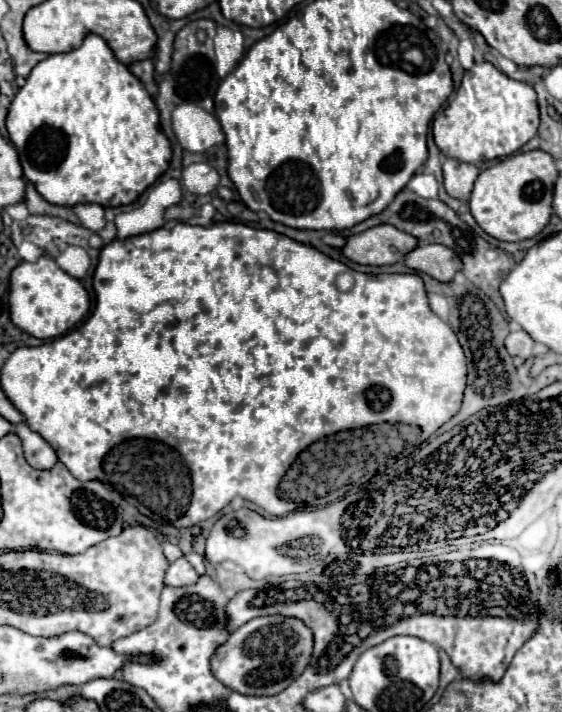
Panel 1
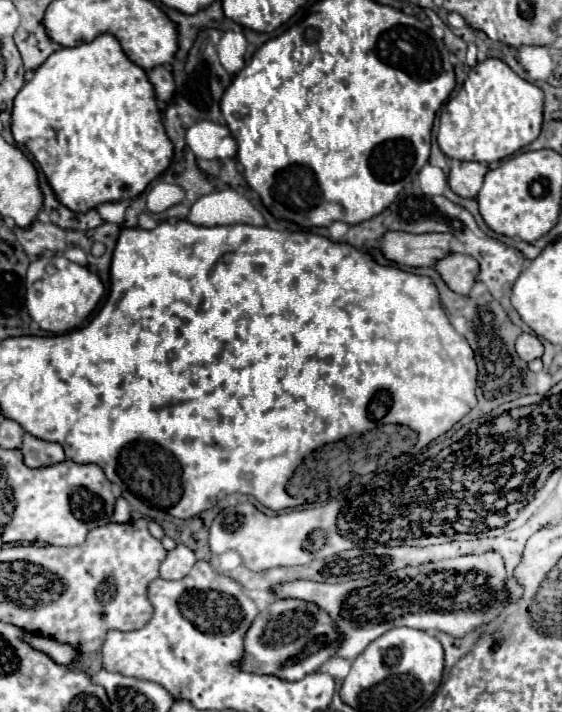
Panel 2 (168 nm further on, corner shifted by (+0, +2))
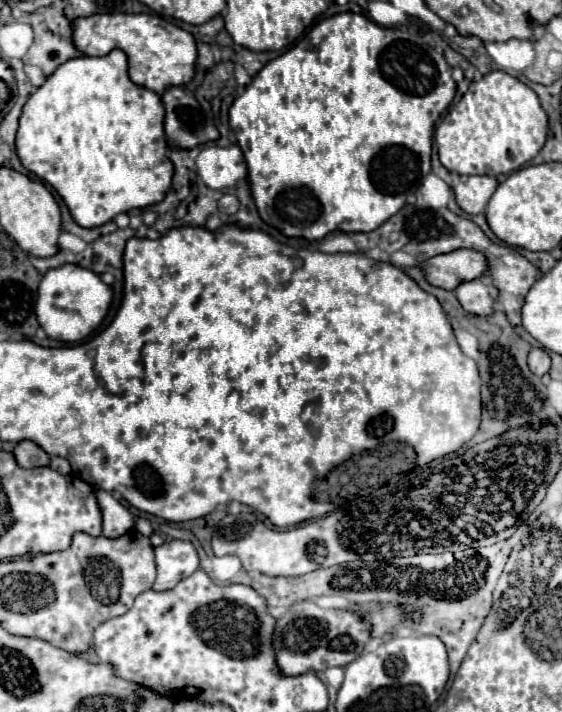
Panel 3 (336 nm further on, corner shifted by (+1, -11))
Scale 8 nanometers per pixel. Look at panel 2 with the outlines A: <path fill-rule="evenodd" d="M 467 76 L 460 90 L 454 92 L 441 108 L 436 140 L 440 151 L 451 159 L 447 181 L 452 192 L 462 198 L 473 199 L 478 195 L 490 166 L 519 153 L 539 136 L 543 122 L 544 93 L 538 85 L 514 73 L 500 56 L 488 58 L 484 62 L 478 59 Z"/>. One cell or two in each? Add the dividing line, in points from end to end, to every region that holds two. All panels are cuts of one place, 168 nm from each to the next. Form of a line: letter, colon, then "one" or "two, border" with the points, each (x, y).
A: two, border (451, 159), (479, 161), (489, 166)

